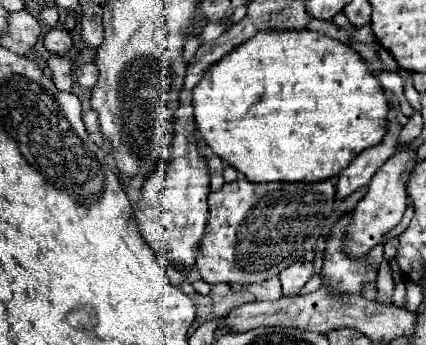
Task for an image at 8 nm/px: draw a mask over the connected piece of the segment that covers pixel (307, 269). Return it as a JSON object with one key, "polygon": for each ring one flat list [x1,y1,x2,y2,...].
{"polygon":[[294,263,280,273,284,295,296,295,314,275,312,263]]}

